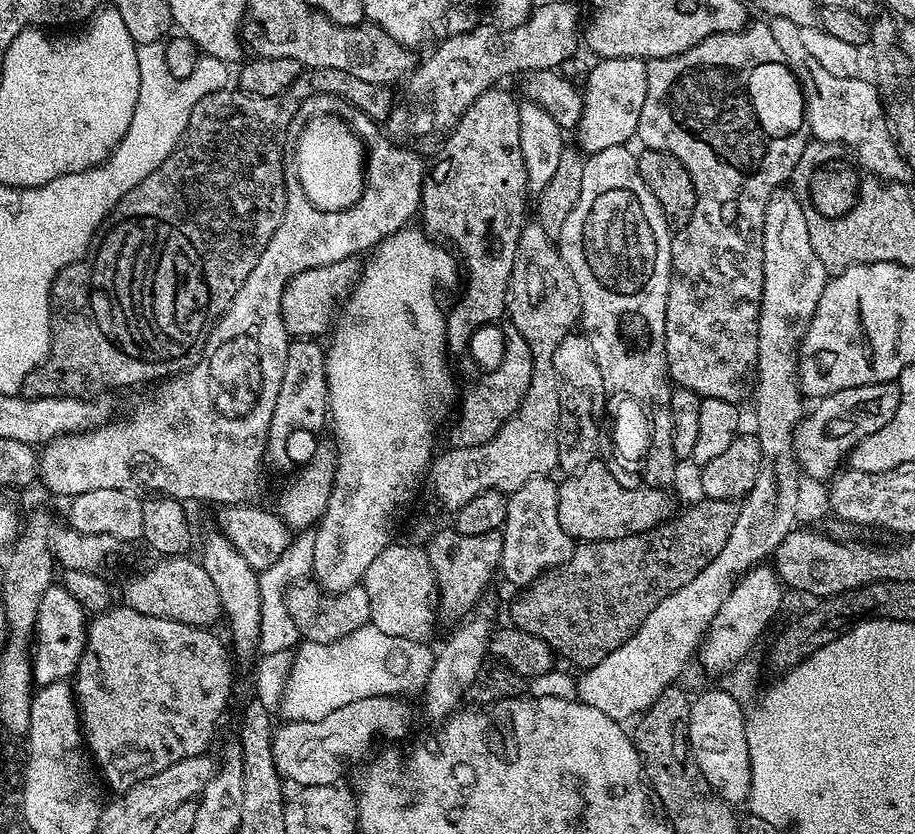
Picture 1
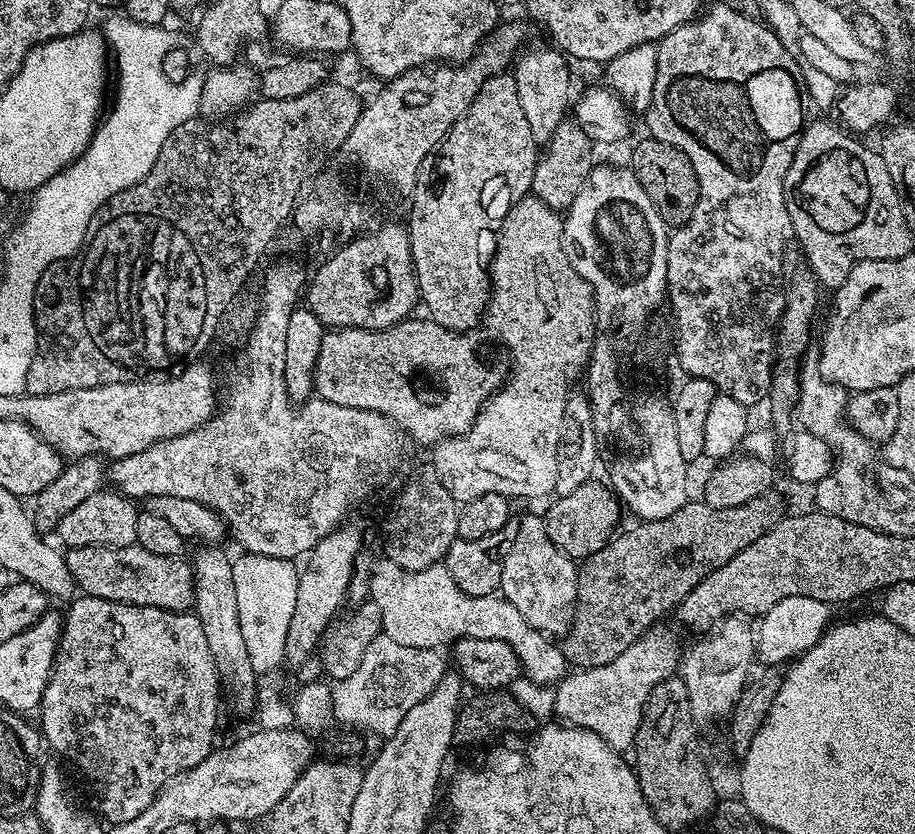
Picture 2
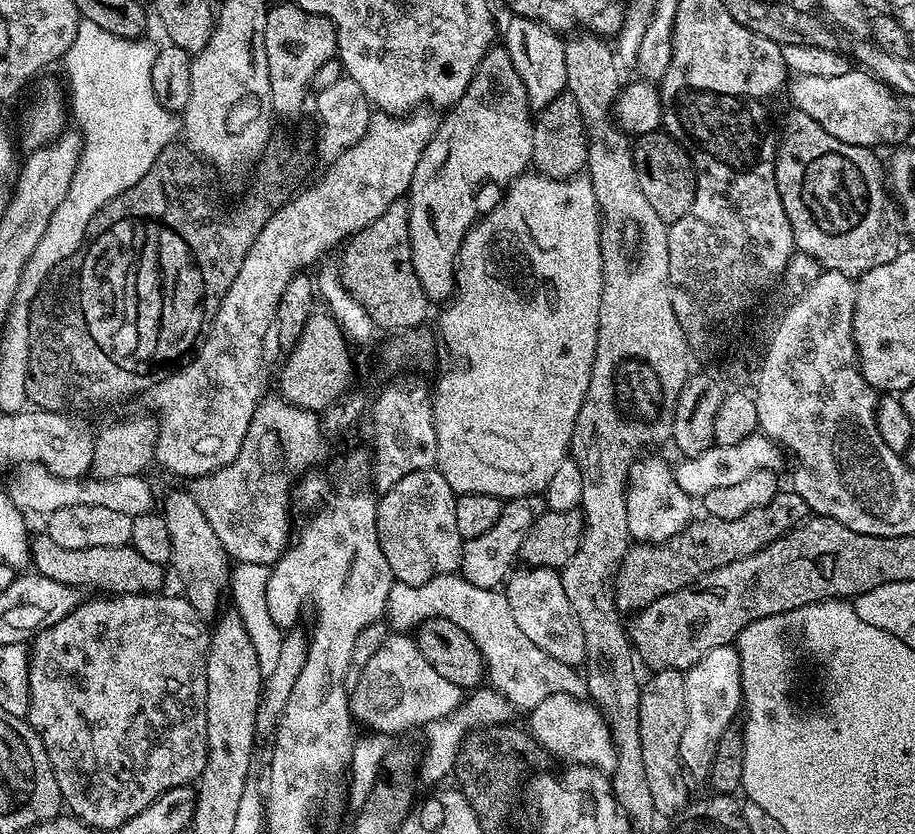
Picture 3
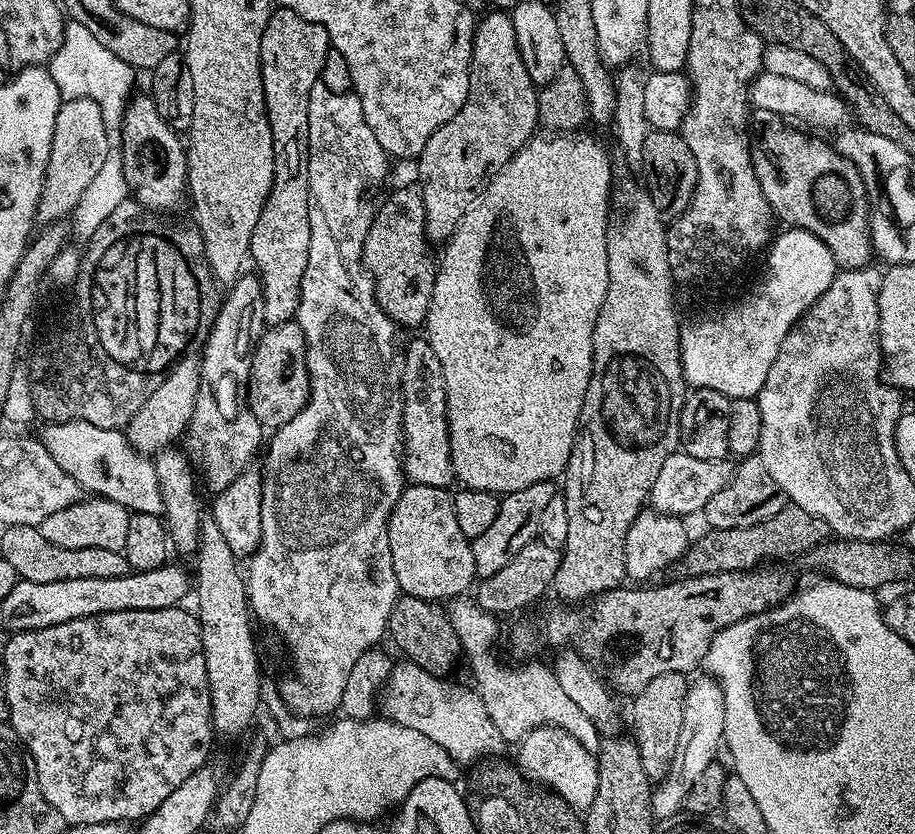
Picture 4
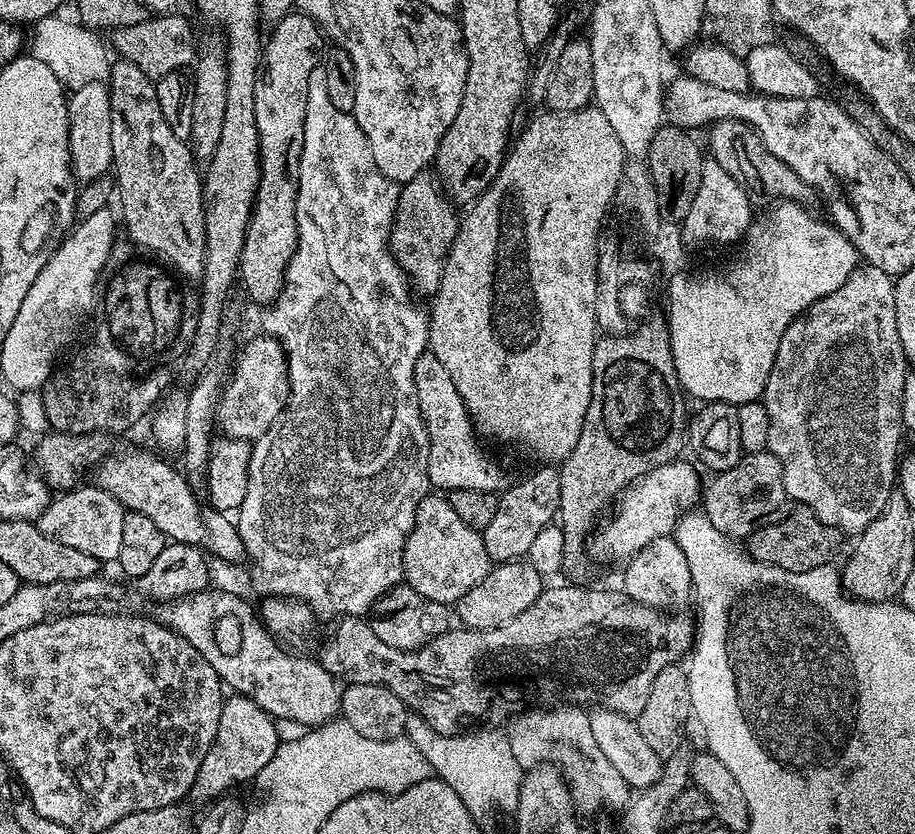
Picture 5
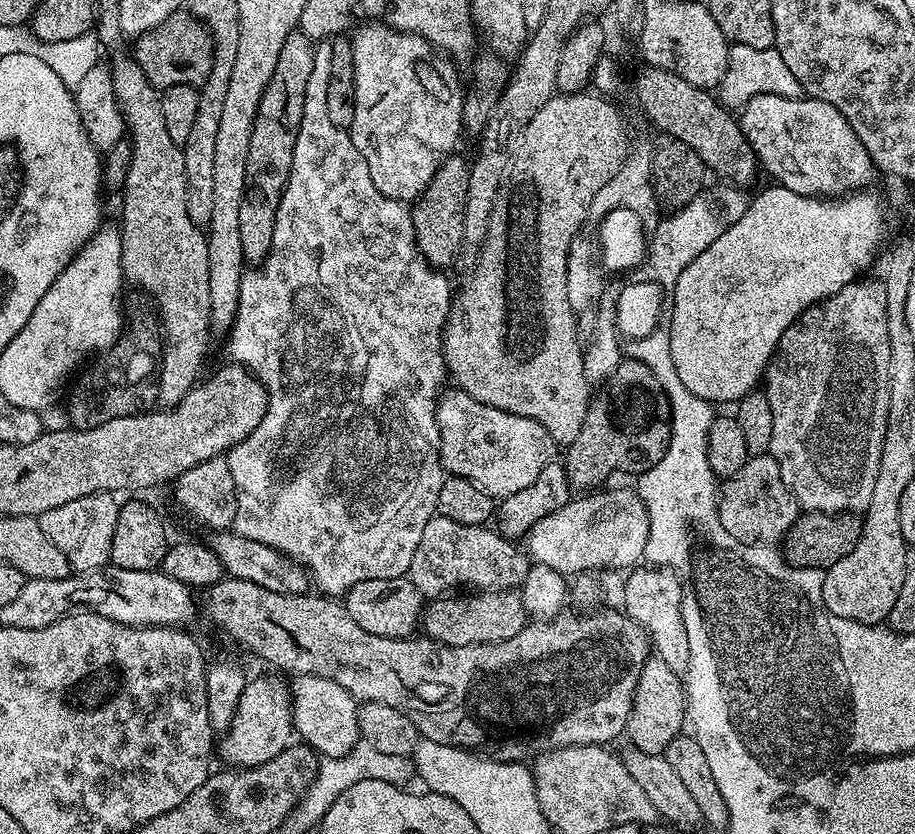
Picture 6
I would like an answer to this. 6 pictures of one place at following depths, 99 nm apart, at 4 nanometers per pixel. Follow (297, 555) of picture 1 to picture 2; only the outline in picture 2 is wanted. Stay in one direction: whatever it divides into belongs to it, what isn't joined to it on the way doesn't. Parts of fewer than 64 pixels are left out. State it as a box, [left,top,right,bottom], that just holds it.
[231,552,299,676]

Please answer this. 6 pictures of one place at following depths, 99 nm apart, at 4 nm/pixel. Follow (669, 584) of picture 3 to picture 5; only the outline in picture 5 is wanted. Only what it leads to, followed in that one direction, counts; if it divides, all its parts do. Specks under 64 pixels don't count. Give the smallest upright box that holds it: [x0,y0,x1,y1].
[746,506,840,572]

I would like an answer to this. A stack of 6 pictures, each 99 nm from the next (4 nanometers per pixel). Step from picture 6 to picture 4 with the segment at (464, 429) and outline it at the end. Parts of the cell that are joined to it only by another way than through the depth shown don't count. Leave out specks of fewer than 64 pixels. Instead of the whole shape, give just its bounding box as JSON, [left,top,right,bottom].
[404,338,454,488]

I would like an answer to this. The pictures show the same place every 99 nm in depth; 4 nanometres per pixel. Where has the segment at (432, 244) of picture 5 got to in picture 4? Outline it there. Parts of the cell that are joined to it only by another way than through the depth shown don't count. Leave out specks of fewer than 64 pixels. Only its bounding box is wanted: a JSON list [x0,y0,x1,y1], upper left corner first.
[364,187,438,329]

